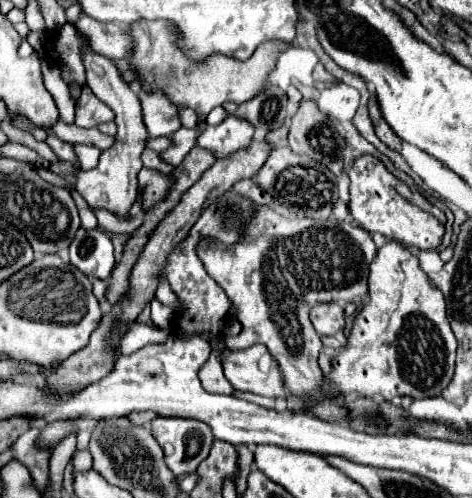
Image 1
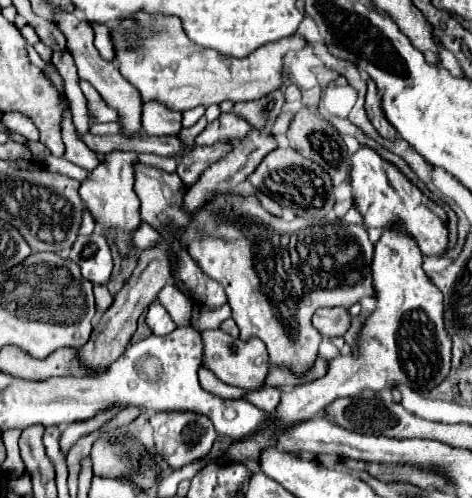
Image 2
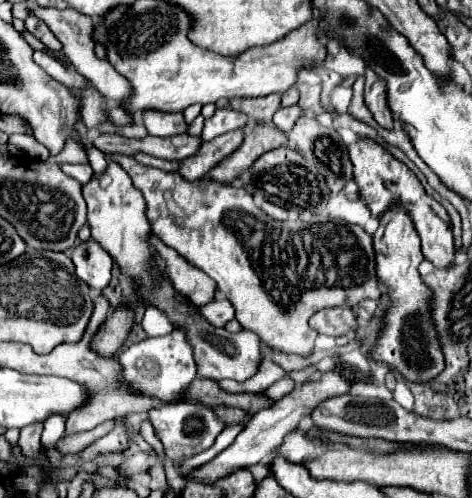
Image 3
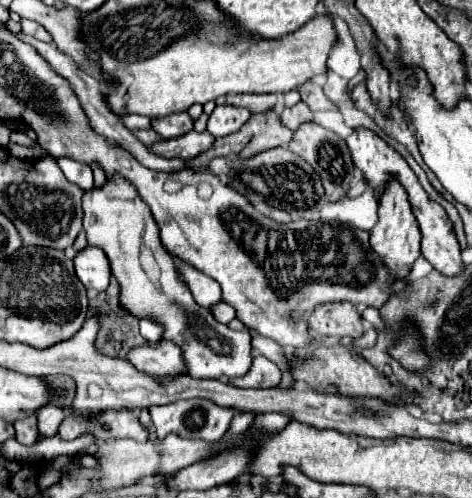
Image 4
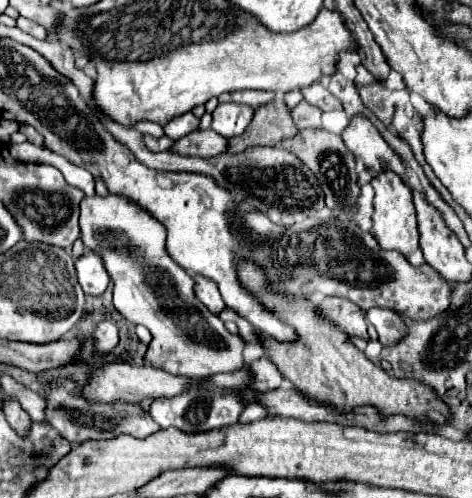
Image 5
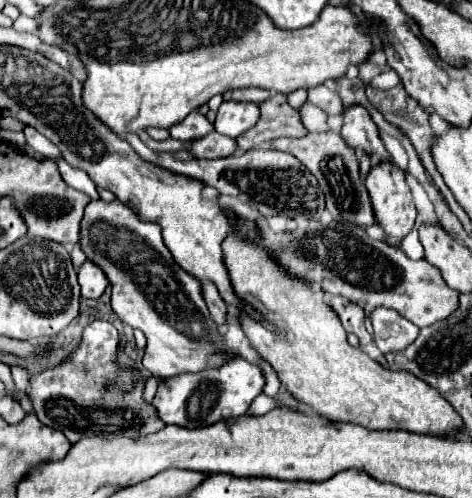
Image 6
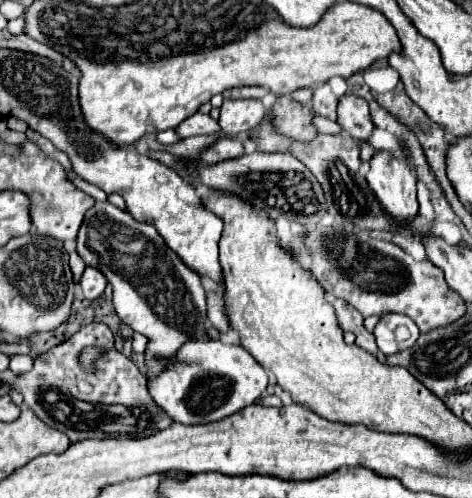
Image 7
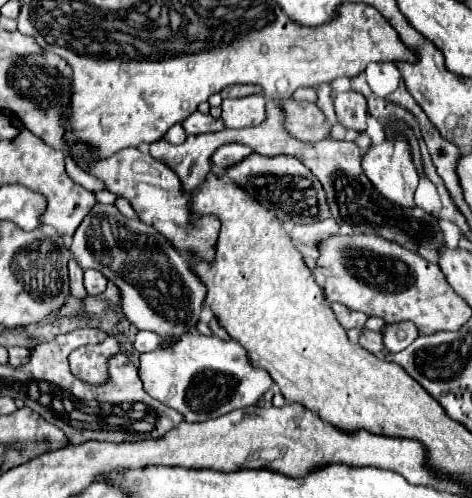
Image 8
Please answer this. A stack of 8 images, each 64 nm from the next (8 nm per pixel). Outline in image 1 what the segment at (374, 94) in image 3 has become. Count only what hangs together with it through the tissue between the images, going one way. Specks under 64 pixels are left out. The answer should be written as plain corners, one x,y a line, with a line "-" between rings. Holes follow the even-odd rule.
372,94
370,100
368,100
368,112
370,112
370,118
372,118
372,124
376,128
376,136
386,144
390,146
392,150
398,150
400,152
400,144
402,140
396,136
396,132
386,124
386,120
382,118
382,112
380,112
380,106
378,106
378,100
376,96

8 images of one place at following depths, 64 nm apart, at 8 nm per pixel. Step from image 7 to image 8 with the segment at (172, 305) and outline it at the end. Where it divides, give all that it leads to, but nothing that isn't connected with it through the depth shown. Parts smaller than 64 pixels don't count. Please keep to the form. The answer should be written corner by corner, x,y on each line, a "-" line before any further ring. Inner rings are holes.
96,204
74,232
70,252
82,270
94,268
112,280
122,292
122,310
138,330
152,330
160,336
180,338
184,332
196,332
206,290
198,276
190,270
188,260
172,246
172,242
140,220
124,218
116,206

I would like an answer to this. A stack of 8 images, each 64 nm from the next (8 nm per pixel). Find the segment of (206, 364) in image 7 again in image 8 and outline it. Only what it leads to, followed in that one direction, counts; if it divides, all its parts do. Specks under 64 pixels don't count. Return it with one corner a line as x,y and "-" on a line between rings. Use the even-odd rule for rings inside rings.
186,332
168,350
142,354
138,374
144,390
162,404
182,412
186,422
204,422
224,416
236,408
256,406
272,386
268,372
250,366
240,344
234,340
224,342
218,336
202,336
192,332

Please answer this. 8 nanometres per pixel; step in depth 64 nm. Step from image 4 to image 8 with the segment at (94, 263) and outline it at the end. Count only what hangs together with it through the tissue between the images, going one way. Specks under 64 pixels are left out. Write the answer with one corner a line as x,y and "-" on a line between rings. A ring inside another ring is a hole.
86,270
84,272
84,286
86,286
86,290
88,290
90,296
102,294
104,288
106,288
106,282
108,280
100,272
96,272
96,270

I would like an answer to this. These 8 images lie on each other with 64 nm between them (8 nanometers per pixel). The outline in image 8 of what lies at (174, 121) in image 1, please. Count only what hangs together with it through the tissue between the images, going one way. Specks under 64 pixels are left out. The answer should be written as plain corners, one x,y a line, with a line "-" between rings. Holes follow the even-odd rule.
194,112
182,122
186,134
202,134
202,132
220,132
224,128
222,118
212,118
210,114

